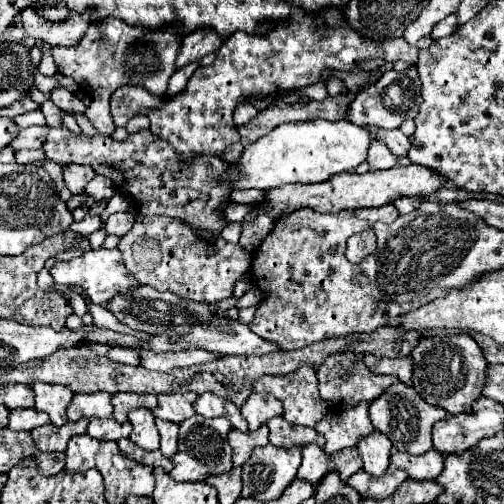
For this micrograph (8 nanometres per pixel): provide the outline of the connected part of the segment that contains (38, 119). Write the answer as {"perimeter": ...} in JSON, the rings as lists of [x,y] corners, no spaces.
{"perimeter":[[[41,110],[25,112],[25,114],[21,114],[21,116],[15,116],[13,120],[15,120],[15,124],[17,124],[19,128],[29,128],[29,126],[35,126],[35,124],[45,126],[45,116],[43,116]]]}

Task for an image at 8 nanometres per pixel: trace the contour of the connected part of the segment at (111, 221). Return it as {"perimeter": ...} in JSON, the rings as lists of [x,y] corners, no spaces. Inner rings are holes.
{"perimeter":[[[127,212],[127,214],[111,214],[105,222],[105,230],[107,234],[115,234],[115,236],[125,236],[135,224],[135,214]]]}

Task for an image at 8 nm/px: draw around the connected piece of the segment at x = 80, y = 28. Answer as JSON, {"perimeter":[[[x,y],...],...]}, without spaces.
{"perimeter":[[[23,8],[21,22],[25,32],[41,42],[47,42],[51,46],[75,46],[75,42],[79,42],[79,38],[89,28],[93,12],[95,8],[85,8],[83,12],[67,10],[65,20],[51,22],[43,18],[35,8]]]}

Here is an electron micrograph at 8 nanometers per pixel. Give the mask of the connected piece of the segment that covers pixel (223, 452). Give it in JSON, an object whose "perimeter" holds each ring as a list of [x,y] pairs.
{"perimeter":[[[195,414],[193,418],[179,424],[179,450],[171,458],[173,470],[169,472],[173,480],[177,482],[197,482],[205,480],[209,476],[227,474],[231,464],[231,446],[227,442],[227,434],[231,430],[231,424],[225,418],[205,418]]]}

